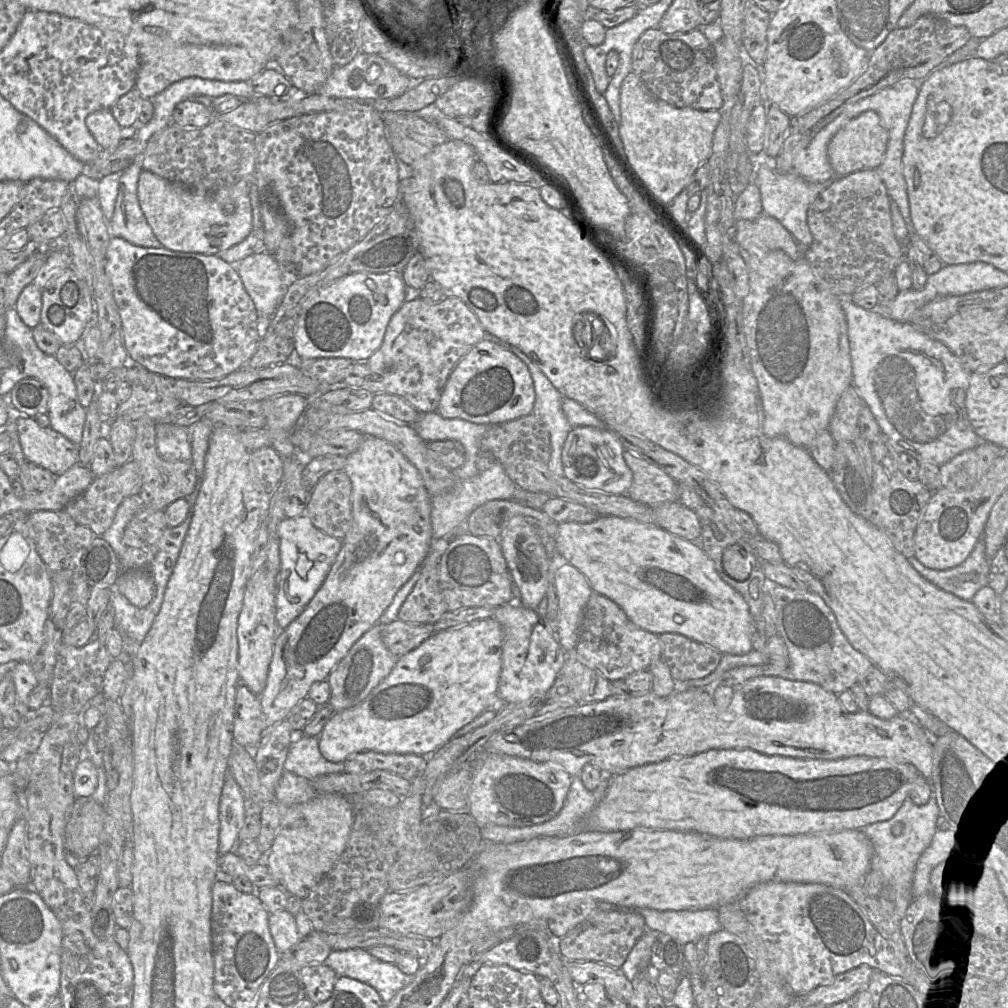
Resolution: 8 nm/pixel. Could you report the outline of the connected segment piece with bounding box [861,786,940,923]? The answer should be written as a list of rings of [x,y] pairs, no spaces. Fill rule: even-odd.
[[[934,786],[926,805],[917,806],[907,798],[895,816],[887,821],[870,824],[863,829],[863,833],[873,845],[874,855],[871,861],[871,870],[880,872],[883,878],[883,887],[893,892],[894,911],[899,920],[905,917],[906,911],[914,900],[912,885],[916,864],[923,852],[930,846],[937,832],[937,820],[940,812],[935,799]],[[904,823],[904,830],[900,836],[895,836],[893,827]]]

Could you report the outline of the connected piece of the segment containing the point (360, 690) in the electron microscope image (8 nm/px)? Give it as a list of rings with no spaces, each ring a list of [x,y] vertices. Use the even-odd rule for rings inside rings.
[[[378,622],[365,632],[326,679],[331,688],[328,703],[334,708],[335,712],[355,707],[362,702],[389,675],[400,658],[395,657],[385,647],[382,641],[383,628],[384,624]]]

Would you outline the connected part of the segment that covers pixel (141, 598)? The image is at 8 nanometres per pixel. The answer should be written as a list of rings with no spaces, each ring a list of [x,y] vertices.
[[[149,569],[122,571],[113,588],[137,608],[146,607],[156,592],[156,586]]]

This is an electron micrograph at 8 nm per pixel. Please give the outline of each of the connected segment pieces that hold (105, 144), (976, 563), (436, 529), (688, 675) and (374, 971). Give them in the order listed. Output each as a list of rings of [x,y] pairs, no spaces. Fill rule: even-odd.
[[[101,109],[89,114],[85,123],[102,150],[115,149],[121,141],[121,126],[110,109]]]
[[[982,538],[977,541],[966,560],[951,569],[929,569],[915,556],[907,560],[924,579],[965,601],[971,601],[978,590],[988,583],[990,560],[986,557]]]
[[[495,462],[494,465],[480,472],[474,478],[458,481],[455,488],[449,492],[436,495],[431,504],[431,526],[433,540],[441,537],[452,536],[465,527],[468,516],[477,507],[492,500],[513,500],[517,486],[506,474],[502,464]]]
[[[677,633],[658,635],[662,658],[676,682],[702,679],[719,665],[722,654],[717,650]]]
[[[359,948],[331,951],[324,964],[338,977],[349,977],[370,985],[384,1004],[414,978],[413,975],[404,974],[395,964],[383,962]]]

